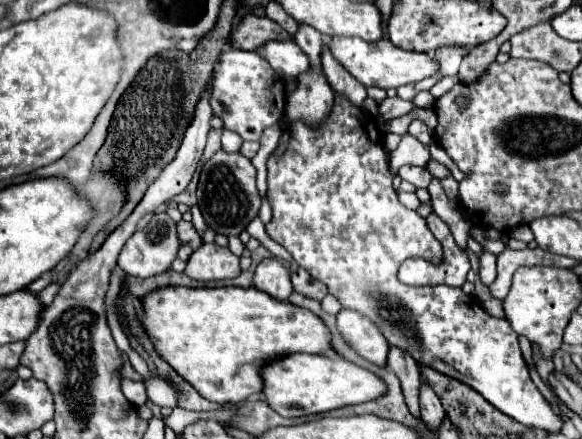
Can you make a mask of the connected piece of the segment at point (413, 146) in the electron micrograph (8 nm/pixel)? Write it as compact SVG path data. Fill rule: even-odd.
M405 133L399 147L389 153L389 171L393 175L397 175L401 165L421 165L421 167L425 167L429 157L431 157L429 149L423 143L419 143L413 135Z

